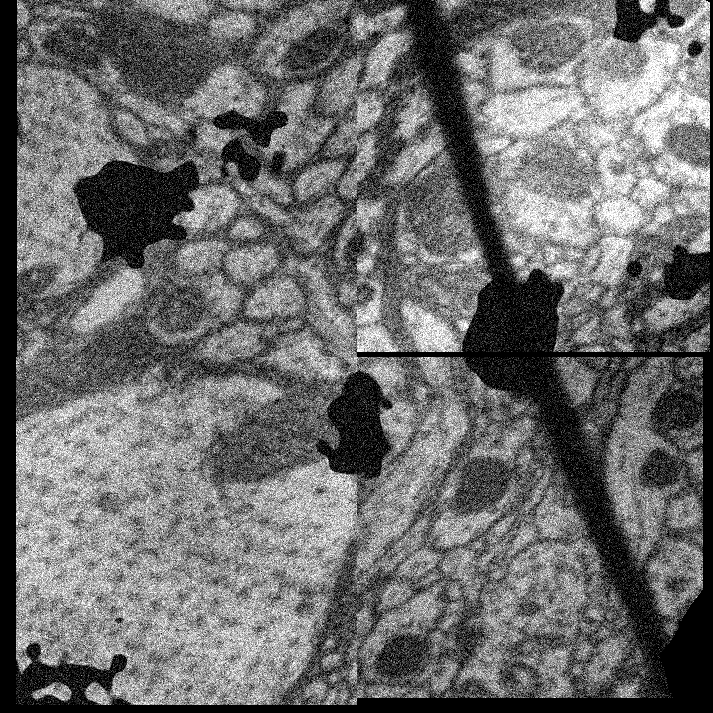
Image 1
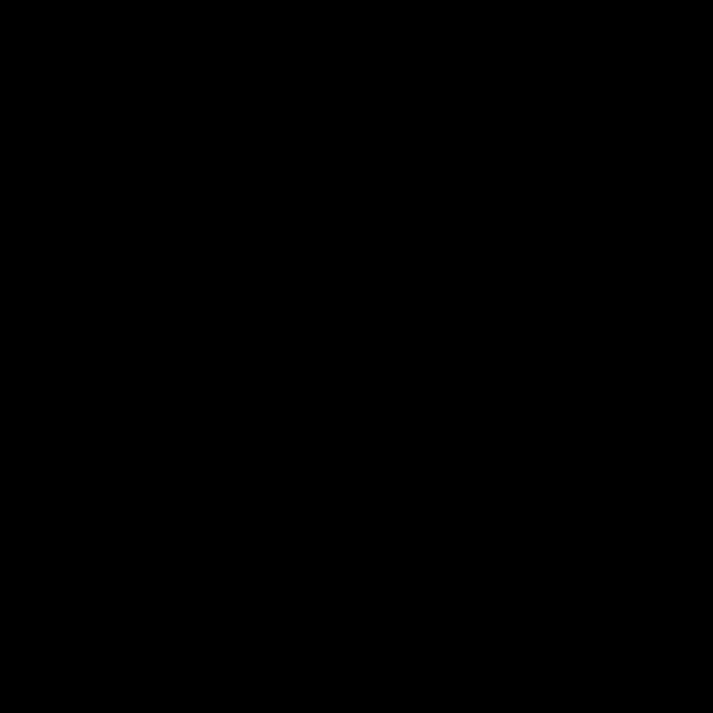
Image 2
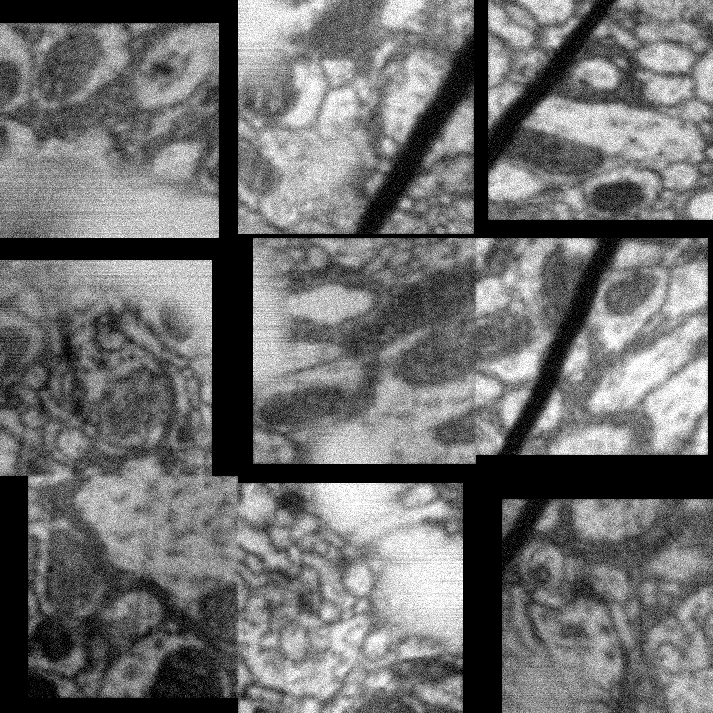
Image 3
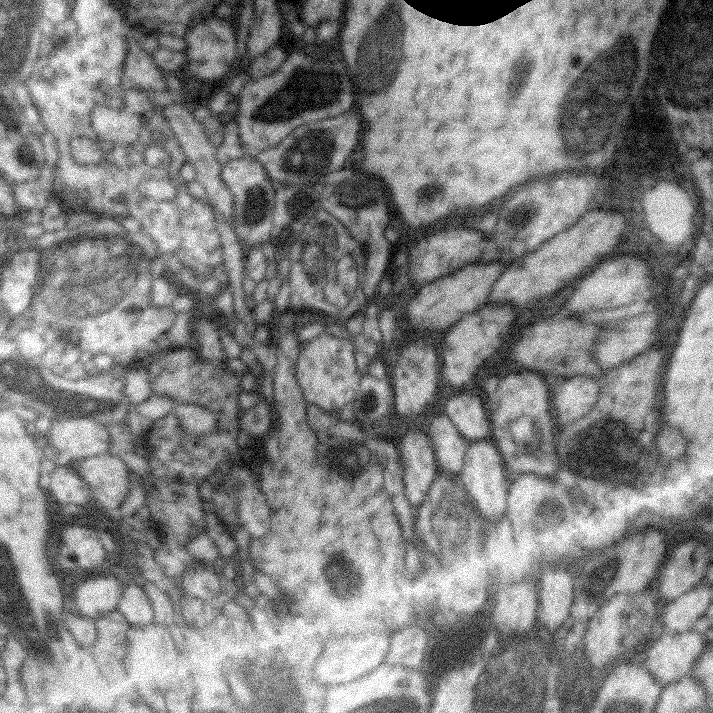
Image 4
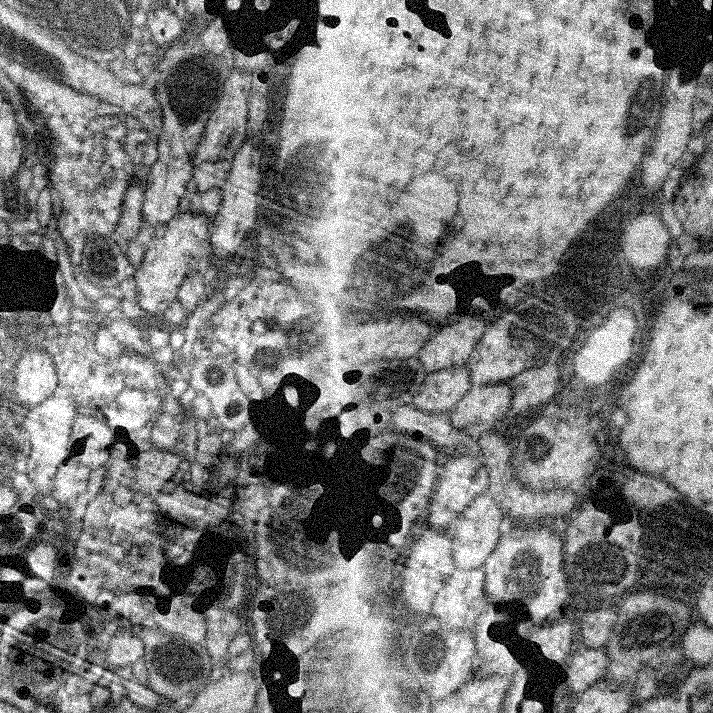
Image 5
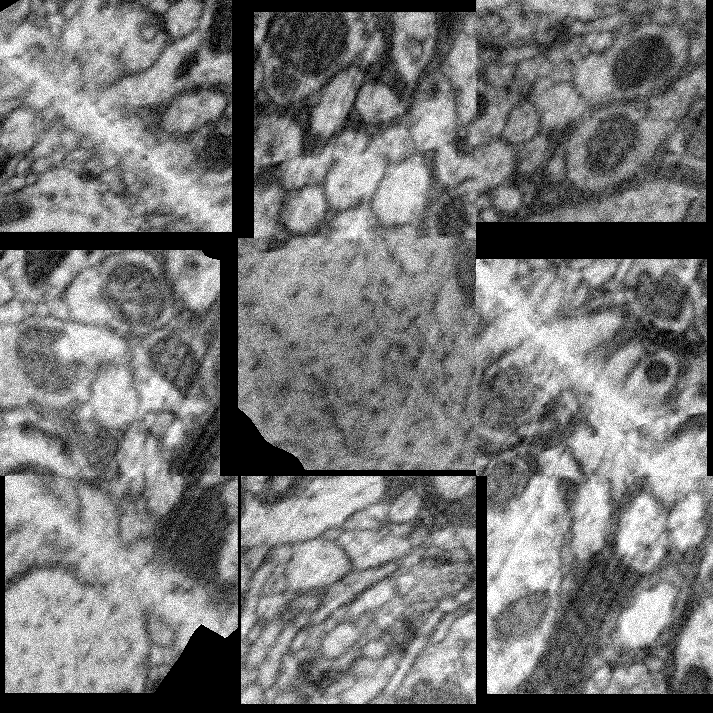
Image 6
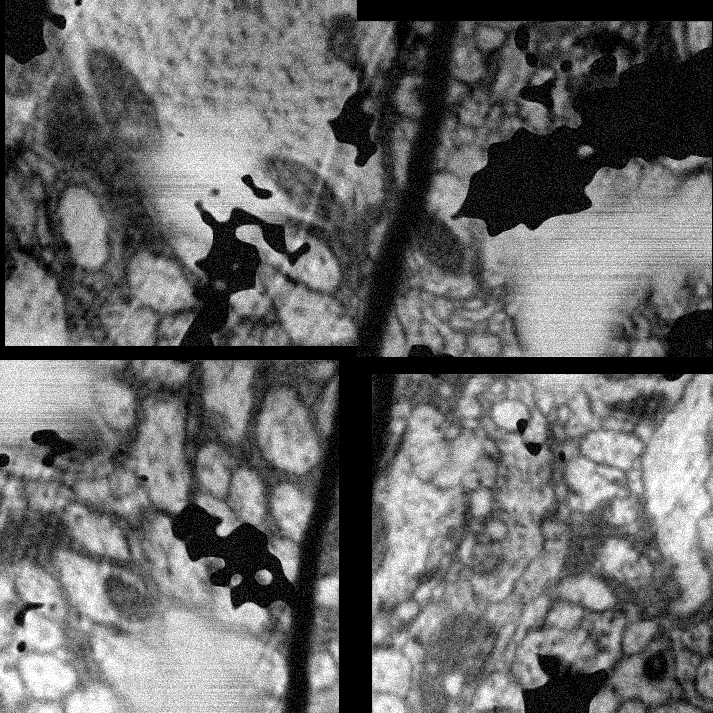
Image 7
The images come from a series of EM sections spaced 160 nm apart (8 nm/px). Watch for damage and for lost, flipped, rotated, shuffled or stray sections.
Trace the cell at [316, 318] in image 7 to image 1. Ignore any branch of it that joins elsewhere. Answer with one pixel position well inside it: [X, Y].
[375, 341]

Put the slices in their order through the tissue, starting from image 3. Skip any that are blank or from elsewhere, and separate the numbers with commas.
3, 4, 7, 6, 1, 5

